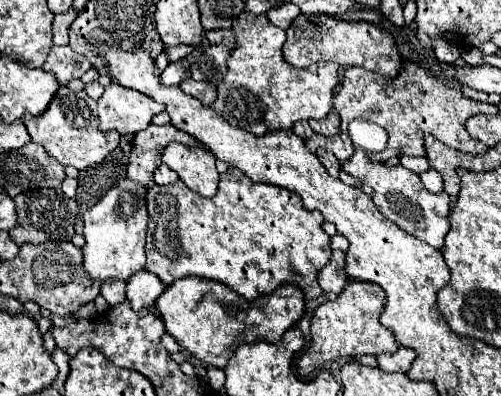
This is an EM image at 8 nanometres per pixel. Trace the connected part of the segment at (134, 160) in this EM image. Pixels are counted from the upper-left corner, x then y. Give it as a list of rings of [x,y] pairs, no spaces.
[[[171,123],[169,125],[149,125],[145,131],[135,133],[133,147],[129,153],[127,177],[139,181],[141,185],[151,183],[153,171],[161,165],[161,153],[169,143],[183,143],[183,145],[199,145],[195,139],[179,133]]]

